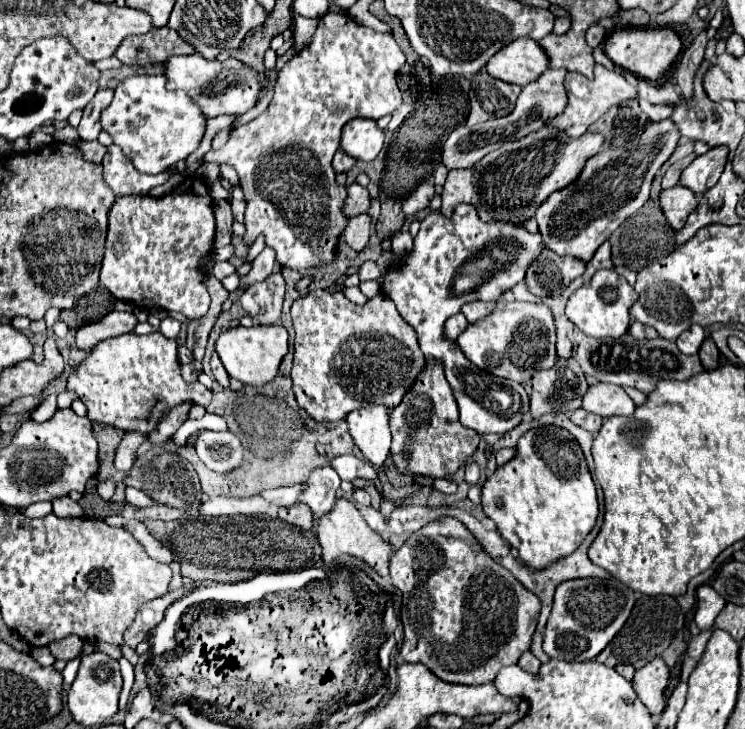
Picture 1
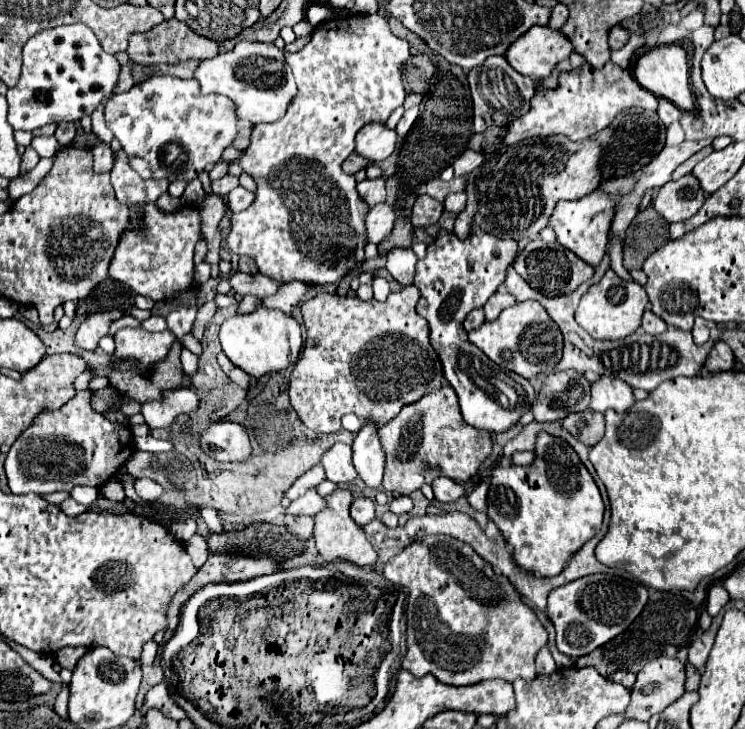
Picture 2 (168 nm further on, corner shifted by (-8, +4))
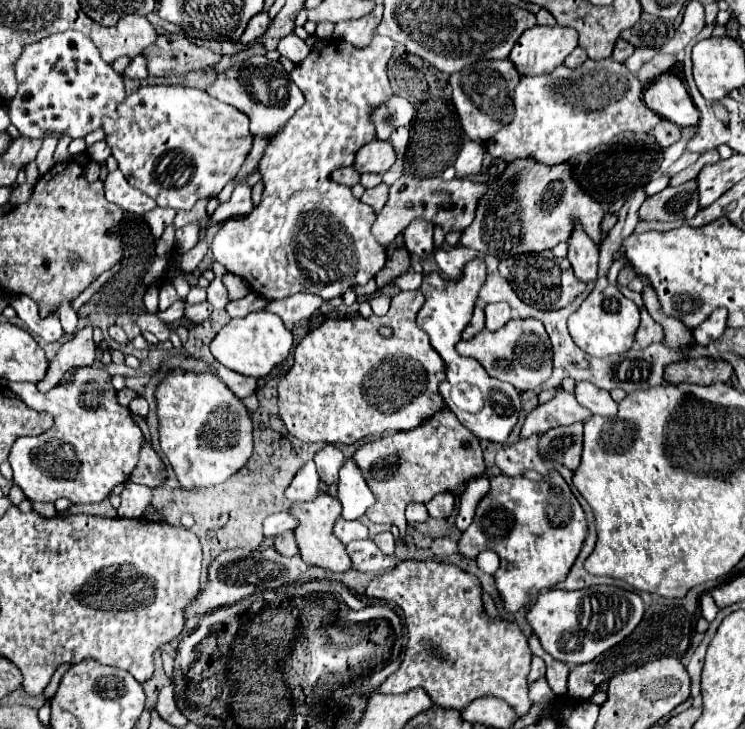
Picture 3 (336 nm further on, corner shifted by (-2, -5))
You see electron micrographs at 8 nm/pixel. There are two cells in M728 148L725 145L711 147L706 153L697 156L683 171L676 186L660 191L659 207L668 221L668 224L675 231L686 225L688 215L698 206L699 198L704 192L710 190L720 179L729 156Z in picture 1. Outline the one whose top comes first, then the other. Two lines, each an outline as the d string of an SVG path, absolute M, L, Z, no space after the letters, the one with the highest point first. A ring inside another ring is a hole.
M725 145L711 147L706 153L697 156L683 171L679 184L695 192L698 198L710 190L720 179L729 156Z
M677 184L667 190L660 191L659 207L668 221L668 224L675 231L686 225L688 215L698 206L699 198L695 192Z

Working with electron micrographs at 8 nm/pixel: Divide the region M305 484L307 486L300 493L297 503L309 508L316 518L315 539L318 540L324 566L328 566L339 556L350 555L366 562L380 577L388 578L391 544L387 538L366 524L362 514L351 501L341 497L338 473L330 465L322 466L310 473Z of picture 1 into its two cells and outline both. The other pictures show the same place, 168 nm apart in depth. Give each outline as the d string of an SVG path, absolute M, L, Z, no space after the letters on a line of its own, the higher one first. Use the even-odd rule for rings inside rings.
M330 465L322 466L310 473L305 484L307 486L300 493L297 503L309 508L315 518L330 512L337 496L341 494L338 473Z
M341 494L337 496L334 507L330 509L330 512L316 518L314 531L324 566L328 566L339 556L350 555L366 562L368 567L372 567L380 577L389 577L389 560L392 555L391 544L389 544L387 538L370 528L363 520L358 508L351 501L349 502L346 498L341 497Z

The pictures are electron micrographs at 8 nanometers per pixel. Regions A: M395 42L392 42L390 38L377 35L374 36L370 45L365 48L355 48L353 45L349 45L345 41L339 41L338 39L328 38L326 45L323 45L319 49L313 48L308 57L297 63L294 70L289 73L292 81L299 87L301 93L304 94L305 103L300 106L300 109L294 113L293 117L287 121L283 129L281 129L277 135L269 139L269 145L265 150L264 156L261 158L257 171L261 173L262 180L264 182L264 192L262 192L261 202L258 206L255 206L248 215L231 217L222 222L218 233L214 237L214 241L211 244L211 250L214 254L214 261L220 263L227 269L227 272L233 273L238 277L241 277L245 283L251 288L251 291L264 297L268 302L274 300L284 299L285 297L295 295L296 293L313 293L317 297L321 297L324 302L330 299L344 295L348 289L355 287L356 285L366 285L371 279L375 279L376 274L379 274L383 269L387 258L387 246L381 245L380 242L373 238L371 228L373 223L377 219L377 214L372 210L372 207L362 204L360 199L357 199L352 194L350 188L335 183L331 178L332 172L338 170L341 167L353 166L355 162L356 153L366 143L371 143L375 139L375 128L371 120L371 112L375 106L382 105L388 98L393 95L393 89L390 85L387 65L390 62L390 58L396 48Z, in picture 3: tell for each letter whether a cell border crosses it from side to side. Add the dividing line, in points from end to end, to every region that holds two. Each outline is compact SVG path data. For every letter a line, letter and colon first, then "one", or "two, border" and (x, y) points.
A: one

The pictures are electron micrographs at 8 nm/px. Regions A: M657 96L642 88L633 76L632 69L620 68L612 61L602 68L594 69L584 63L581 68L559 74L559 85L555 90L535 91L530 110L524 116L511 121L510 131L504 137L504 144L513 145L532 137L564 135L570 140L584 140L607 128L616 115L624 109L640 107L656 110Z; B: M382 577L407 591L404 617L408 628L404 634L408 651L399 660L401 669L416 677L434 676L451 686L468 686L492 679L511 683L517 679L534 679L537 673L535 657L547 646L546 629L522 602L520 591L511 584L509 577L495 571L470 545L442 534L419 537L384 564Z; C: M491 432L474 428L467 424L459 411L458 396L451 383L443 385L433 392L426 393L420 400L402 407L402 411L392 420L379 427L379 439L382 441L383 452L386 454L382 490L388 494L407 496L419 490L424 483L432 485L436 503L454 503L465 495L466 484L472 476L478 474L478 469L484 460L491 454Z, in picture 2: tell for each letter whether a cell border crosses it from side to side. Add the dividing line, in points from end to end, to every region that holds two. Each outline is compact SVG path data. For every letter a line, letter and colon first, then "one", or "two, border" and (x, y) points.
A: one
B: one
C: two, border (464, 482), (442, 475), (430, 483)

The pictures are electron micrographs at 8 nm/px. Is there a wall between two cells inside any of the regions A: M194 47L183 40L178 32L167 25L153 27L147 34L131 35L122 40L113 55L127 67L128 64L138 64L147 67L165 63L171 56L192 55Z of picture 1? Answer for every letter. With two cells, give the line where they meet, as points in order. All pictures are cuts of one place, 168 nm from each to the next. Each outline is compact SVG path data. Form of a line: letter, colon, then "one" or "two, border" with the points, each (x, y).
A: one

